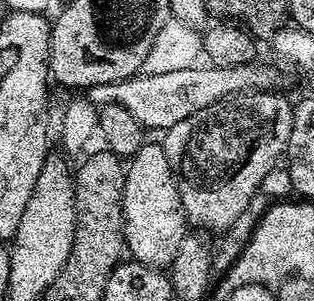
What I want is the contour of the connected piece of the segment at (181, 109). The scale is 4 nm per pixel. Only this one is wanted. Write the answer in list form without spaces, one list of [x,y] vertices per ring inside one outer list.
[[[208,63],[205,66],[205,69],[193,67],[182,71],[165,71],[162,75],[144,73],[109,85],[96,85],[90,90],[90,100],[97,107],[124,105],[145,130],[167,131],[174,127],[174,123],[182,123],[182,119],[202,111],[202,107],[210,107],[226,97],[234,97],[245,91],[272,91],[279,86],[276,84],[280,81],[280,73],[272,65],[241,63],[222,67]]]

